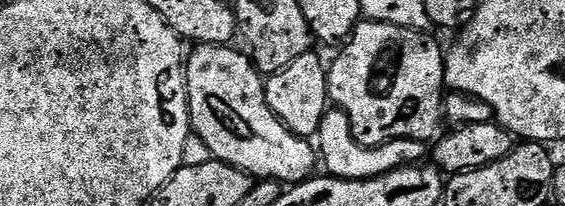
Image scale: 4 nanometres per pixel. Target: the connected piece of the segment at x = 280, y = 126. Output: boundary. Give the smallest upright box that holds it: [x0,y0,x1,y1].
[186,44,318,186]

